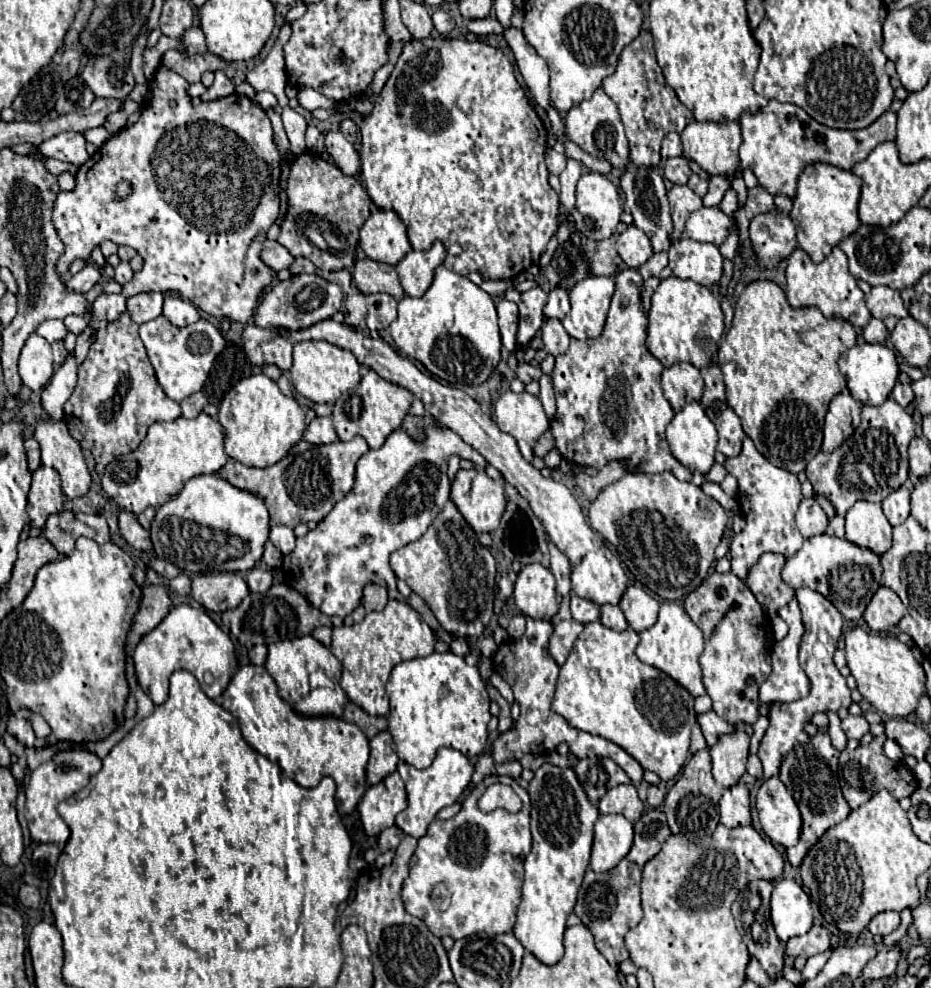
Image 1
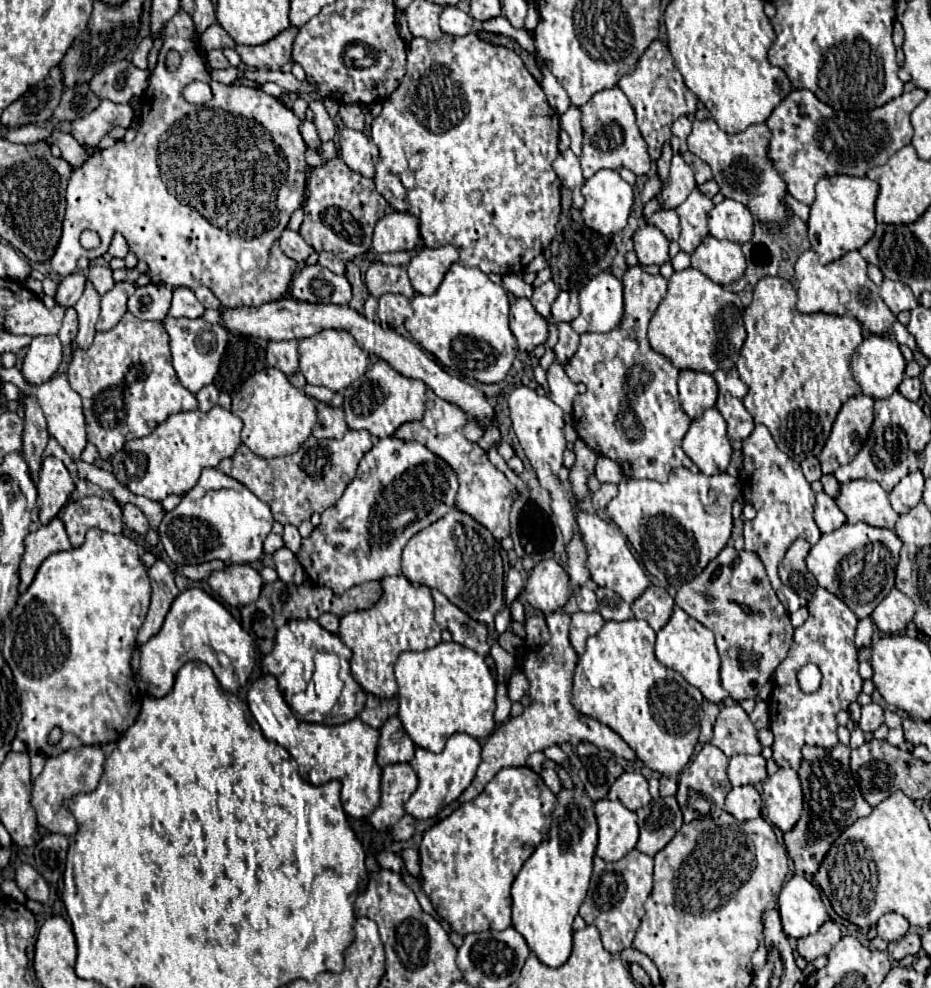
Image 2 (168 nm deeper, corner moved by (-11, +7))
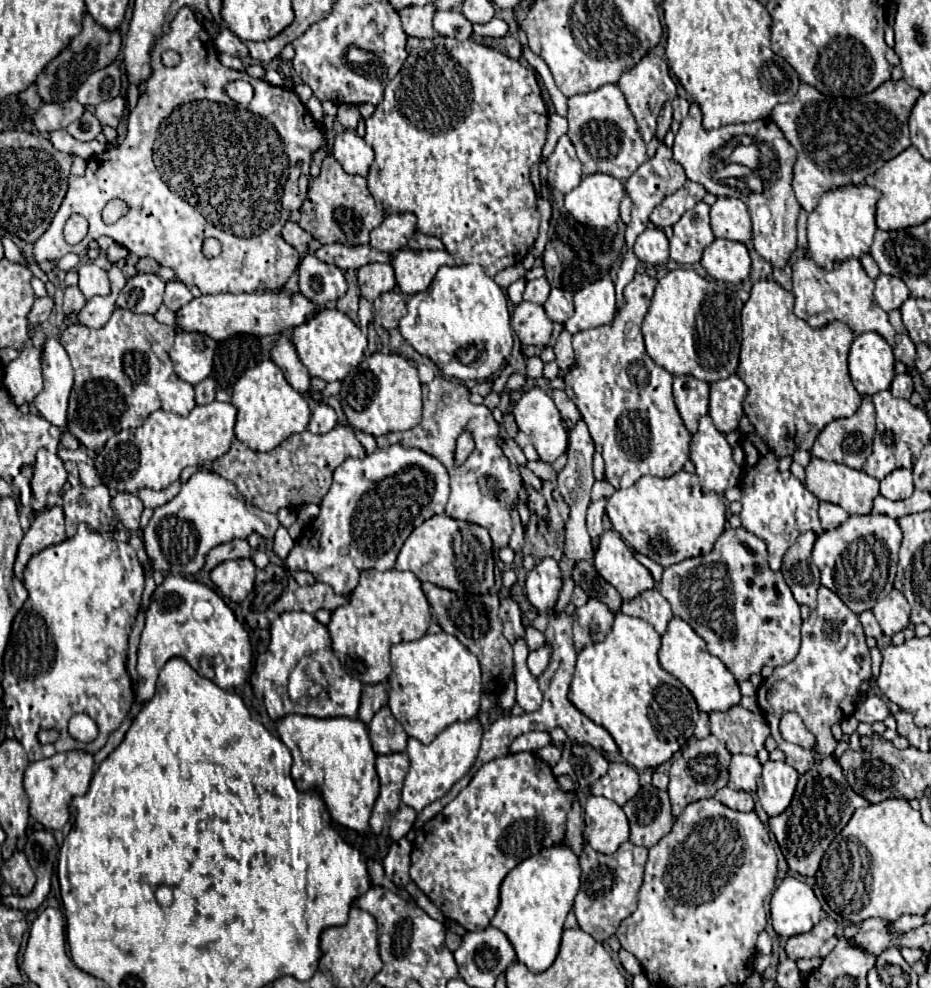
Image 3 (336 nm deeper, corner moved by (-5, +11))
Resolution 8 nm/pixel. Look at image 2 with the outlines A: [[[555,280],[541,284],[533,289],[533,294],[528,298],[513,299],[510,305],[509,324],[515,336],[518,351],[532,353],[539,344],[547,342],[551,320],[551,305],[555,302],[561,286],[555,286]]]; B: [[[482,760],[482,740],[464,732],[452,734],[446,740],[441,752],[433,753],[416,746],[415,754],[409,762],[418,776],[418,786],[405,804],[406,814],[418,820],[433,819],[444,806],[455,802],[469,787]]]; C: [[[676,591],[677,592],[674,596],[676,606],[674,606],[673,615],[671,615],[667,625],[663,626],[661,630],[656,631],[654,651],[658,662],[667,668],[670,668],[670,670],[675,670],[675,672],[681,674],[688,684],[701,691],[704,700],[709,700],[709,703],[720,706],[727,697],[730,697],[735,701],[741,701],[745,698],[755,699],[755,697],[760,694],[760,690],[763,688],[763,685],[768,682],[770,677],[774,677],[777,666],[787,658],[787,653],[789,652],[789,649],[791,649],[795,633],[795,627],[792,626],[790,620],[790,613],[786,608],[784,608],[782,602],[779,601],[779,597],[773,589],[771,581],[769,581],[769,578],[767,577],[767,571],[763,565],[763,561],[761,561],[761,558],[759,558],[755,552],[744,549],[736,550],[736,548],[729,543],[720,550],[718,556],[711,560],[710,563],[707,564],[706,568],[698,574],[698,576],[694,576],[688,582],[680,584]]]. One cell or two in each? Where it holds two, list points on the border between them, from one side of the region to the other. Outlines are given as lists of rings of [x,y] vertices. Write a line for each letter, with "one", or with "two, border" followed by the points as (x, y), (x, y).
A: two, border (530, 299), (530, 303), (549, 320)
B: one
C: two, border (676, 606), (702, 623), (713, 634), (720, 661), (720, 683), (729, 696)

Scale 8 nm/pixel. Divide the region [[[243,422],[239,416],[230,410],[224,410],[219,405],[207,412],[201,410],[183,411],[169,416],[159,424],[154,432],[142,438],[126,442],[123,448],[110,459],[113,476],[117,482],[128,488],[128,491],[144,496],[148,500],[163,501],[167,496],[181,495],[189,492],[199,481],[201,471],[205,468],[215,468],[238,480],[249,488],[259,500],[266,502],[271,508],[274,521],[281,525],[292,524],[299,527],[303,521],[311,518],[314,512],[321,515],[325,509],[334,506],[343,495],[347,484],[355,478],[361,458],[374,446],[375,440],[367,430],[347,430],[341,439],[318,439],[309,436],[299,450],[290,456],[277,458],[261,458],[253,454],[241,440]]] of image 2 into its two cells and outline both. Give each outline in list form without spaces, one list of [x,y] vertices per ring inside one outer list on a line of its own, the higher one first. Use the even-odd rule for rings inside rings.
[[[219,405],[207,412],[198,409],[172,414],[150,435],[126,442],[110,459],[113,476],[128,491],[148,500],[163,501],[167,496],[184,495],[195,487],[202,470],[215,468],[223,459],[236,454],[242,444],[243,425],[239,416]]]
[[[349,429],[341,439],[309,436],[295,454],[271,459],[253,454],[242,443],[234,456],[223,459],[216,467],[249,488],[259,500],[266,502],[271,508],[274,521],[281,525],[292,524],[299,527],[314,512],[321,515],[325,509],[339,501],[347,484],[355,478],[359,461],[371,450],[374,443],[374,438],[367,430]]]

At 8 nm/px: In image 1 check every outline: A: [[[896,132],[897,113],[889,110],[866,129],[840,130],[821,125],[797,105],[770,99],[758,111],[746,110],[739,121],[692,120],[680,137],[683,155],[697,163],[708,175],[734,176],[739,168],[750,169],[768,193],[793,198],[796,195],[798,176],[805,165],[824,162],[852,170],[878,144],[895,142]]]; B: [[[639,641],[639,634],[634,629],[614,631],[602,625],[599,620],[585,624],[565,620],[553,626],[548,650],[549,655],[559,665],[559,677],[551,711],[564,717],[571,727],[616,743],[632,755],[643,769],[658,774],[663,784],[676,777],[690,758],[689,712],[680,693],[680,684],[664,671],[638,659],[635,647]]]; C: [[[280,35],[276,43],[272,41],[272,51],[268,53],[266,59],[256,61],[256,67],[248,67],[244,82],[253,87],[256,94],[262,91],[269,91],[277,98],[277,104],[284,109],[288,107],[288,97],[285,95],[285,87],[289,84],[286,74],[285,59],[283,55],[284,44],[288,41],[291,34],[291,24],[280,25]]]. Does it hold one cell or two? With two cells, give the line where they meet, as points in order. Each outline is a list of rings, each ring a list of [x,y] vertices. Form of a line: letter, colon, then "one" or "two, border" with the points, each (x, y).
A: two, border (739, 121), (741, 137), (738, 147), (739, 167)
B: two, border (584, 624), (573, 642), (567, 657), (559, 666)
C: one

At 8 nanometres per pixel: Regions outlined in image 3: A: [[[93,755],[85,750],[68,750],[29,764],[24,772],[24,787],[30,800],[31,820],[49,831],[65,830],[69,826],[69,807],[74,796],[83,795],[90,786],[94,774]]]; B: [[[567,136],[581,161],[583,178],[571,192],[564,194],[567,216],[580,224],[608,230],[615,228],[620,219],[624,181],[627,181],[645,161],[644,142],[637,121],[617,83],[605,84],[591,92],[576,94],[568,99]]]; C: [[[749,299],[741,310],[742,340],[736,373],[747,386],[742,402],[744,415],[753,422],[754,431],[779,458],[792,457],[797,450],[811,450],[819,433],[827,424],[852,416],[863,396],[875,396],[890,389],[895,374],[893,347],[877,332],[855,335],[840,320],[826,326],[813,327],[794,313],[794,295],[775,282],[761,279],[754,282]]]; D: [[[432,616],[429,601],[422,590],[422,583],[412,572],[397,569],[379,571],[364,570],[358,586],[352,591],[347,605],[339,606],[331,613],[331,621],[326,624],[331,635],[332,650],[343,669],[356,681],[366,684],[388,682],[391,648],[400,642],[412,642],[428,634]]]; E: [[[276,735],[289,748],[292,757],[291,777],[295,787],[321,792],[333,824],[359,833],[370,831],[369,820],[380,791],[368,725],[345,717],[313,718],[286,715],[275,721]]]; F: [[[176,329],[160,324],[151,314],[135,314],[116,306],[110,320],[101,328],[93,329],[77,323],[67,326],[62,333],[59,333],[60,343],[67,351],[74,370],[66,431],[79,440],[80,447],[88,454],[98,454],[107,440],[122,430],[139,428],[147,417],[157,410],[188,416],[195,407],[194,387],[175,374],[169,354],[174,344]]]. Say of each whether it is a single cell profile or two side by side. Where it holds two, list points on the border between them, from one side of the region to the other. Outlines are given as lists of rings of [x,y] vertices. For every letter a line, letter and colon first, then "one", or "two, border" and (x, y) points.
A: one
B: two, border (583, 175), (600, 171), (623, 181)
C: two, border (856, 335), (848, 349), (847, 369), (852, 385), (861, 397)
D: one
E: one
F: one

